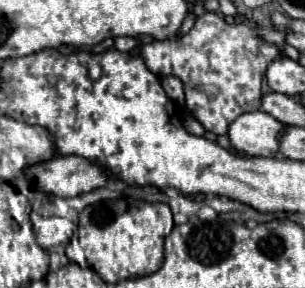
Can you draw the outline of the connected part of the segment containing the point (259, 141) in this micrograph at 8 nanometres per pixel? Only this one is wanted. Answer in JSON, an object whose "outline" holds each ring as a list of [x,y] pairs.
{"outline":[[[262,111],[240,115],[228,127],[230,147],[234,151],[258,157],[276,157],[282,123]]]}

